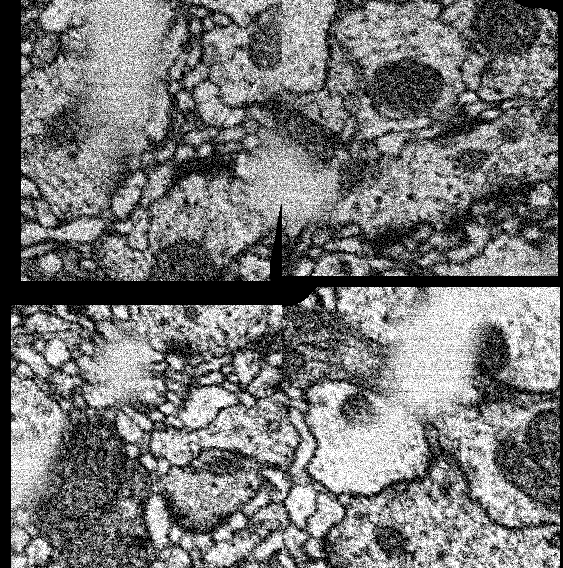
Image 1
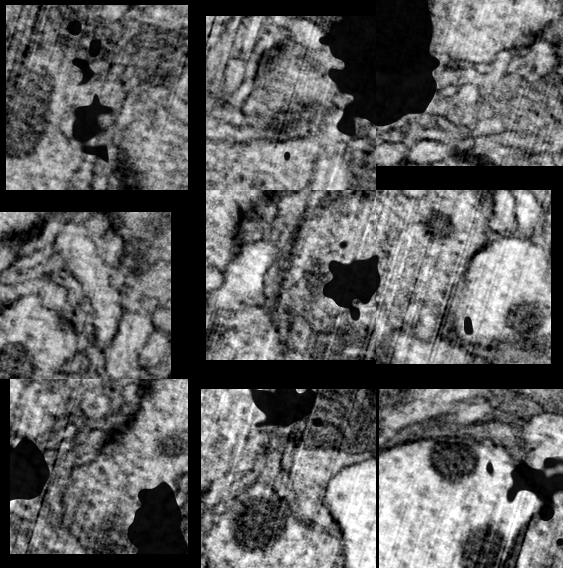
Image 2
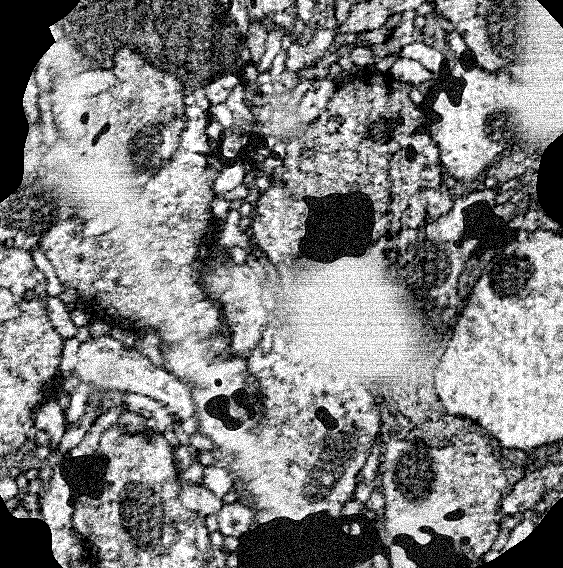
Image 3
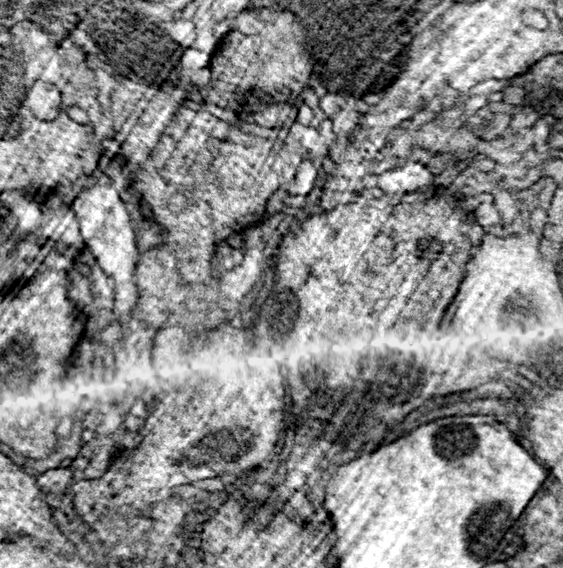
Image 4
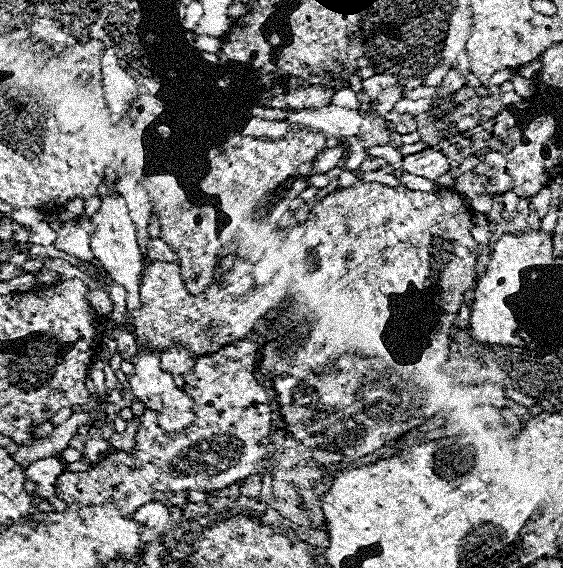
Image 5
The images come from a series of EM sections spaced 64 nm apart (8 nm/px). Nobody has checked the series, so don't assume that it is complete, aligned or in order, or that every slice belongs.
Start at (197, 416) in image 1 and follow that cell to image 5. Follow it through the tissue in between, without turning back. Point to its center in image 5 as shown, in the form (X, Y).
(330, 159)

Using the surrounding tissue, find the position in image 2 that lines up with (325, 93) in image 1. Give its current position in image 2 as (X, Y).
(322, 481)

